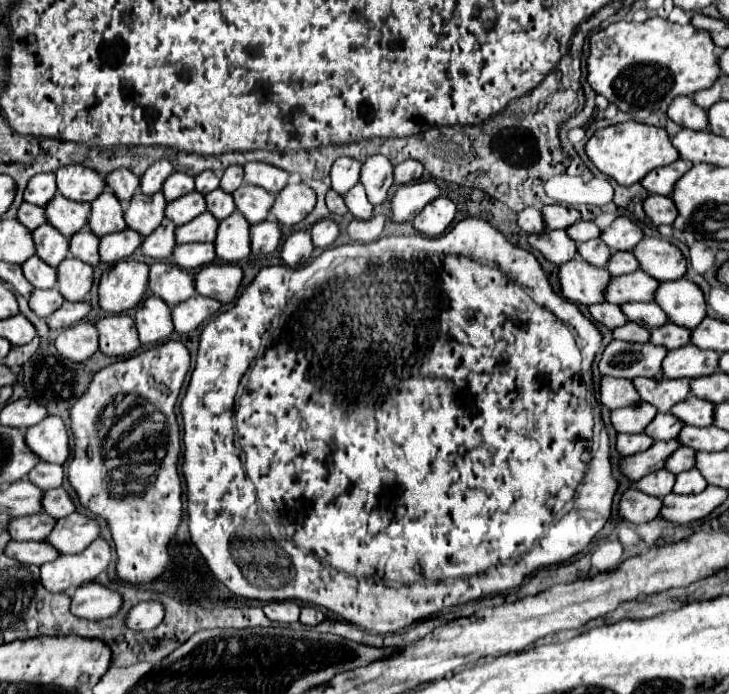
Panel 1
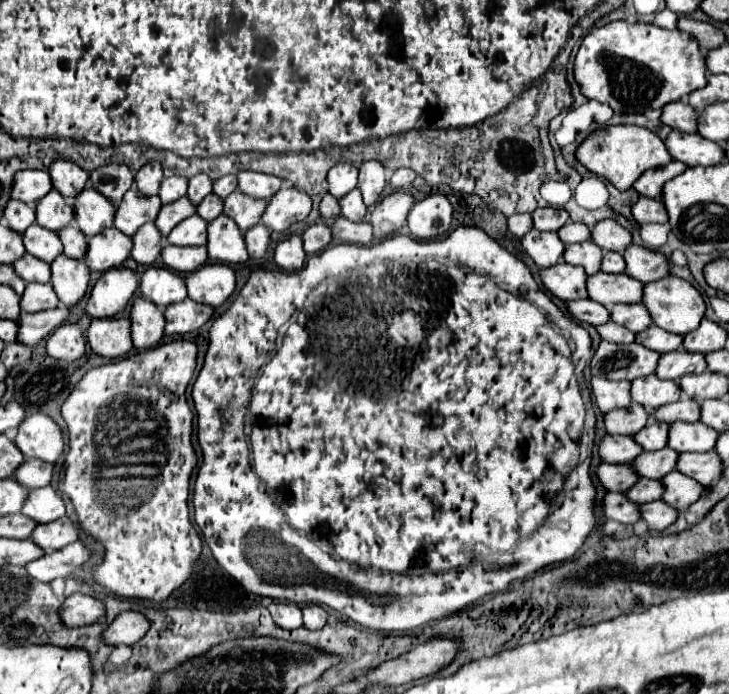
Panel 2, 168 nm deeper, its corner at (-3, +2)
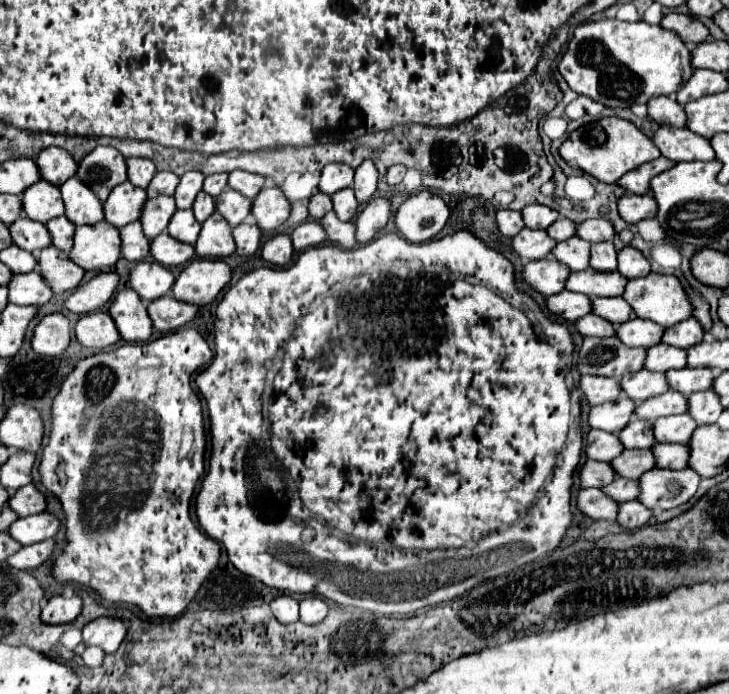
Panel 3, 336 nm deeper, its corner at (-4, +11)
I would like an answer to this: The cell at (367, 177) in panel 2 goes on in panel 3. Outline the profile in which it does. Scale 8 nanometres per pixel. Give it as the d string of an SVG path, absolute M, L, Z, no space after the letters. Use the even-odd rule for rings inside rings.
M364 160L358 168L356 168L356 174L354 174L354 194L356 194L356 200L360 204L368 202L372 198L372 194L376 192L376 182L378 182L378 170L374 166L372 160Z

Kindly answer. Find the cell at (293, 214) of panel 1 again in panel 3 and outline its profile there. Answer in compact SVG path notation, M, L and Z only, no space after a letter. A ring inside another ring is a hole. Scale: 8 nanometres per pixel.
M268 186L262 188L260 194L254 198L252 214L260 230L274 230L288 220L290 202L276 186Z

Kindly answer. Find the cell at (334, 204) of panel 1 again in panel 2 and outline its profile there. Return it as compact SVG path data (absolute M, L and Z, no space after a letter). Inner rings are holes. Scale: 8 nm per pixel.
M327 193L327 195L323 197L323 201L321 201L319 211L321 211L321 217L325 217L325 219L329 219L329 217L339 217L339 199L335 199L335 197L331 197L331 195Z

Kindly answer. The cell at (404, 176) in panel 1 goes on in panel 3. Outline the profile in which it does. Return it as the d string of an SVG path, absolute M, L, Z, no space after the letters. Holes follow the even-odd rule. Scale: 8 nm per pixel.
M392 166L392 168L388 168L388 172L386 172L386 182L388 182L390 186L396 186L396 184L402 182L404 174L406 174L406 168L404 168L404 166Z

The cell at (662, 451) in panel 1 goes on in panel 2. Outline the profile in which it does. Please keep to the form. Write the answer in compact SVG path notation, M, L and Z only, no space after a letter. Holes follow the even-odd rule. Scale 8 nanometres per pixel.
M603 463L597 467L597 475L607 491L625 493L627 489L631 489L631 485L635 485L635 481L639 481L639 475L635 475L631 463L623 463L623 465Z

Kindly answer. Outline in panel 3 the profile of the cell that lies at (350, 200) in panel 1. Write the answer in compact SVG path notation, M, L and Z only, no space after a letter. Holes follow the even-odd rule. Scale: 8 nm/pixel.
M344 188L344 190L336 192L336 194L332 194L332 204L334 204L334 214L344 222L352 220L356 216L356 212L358 212L358 202L354 198L352 188Z

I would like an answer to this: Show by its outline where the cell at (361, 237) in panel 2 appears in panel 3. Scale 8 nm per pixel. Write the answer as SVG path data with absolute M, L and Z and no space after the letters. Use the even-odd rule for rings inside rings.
M328 212L322 220L320 220L322 228L326 230L326 238L338 246L338 248L354 248L356 246L356 238L354 238L354 224L352 222L342 222L336 218L334 212Z

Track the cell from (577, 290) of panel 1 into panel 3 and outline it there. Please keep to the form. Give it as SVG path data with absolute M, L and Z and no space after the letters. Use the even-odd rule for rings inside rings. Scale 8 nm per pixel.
M552 258L526 262L522 268L522 280L542 296L552 296L562 292L566 278L568 278L568 268Z

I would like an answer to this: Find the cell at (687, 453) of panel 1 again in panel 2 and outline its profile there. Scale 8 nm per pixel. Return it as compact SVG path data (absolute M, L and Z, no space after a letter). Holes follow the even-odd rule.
M663 447L655 453L643 451L639 457L633 461L633 469L647 479L661 479L667 473L675 469L675 461L679 459L679 453L675 453L671 447Z

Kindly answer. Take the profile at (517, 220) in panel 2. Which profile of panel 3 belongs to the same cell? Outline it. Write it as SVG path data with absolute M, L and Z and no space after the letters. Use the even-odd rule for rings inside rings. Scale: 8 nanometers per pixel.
M498 210L496 212L496 224L500 234L514 238L522 228L524 228L524 220L522 214L516 210Z

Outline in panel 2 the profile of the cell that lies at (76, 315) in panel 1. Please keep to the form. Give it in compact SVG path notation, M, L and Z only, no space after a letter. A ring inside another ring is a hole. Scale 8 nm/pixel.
M65 305L39 313L27 313L19 319L21 327L19 327L17 341L25 345L37 345L41 339L51 335L59 325L63 325L67 317L69 317L69 307Z

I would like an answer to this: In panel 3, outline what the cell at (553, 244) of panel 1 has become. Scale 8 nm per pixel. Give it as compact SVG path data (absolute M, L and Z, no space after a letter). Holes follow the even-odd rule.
M522 228L522 232L512 238L512 248L524 262L546 258L554 246L556 246L556 242L552 238L548 238L548 234L544 230Z

